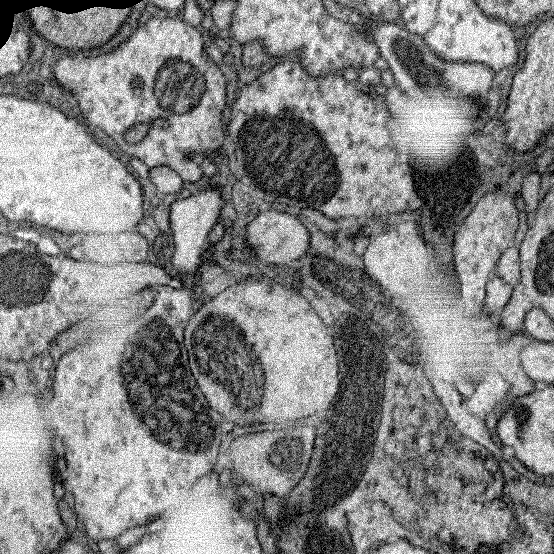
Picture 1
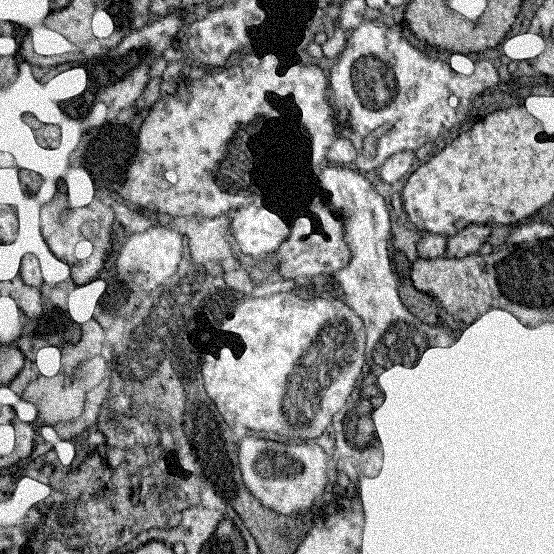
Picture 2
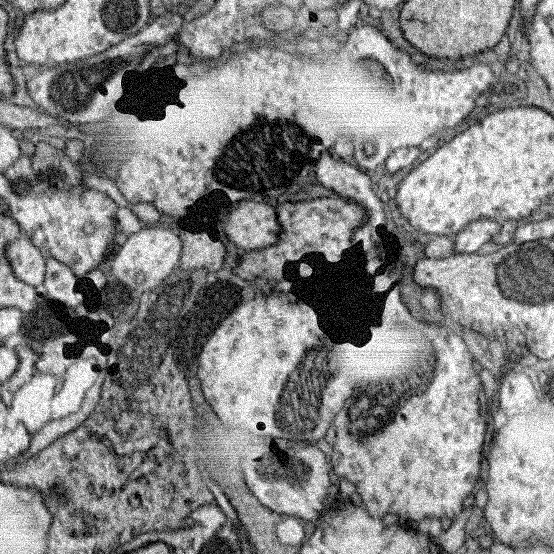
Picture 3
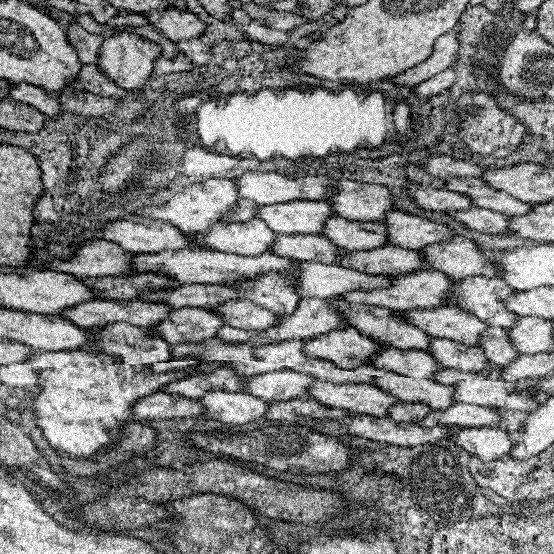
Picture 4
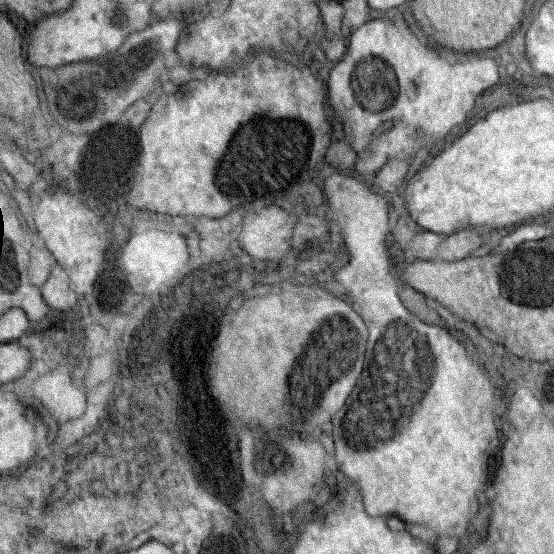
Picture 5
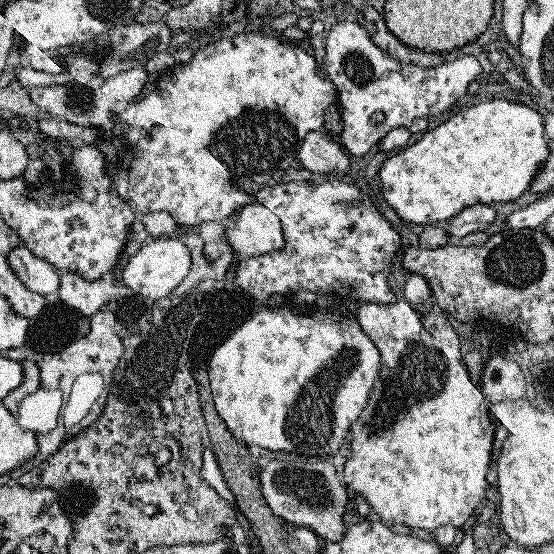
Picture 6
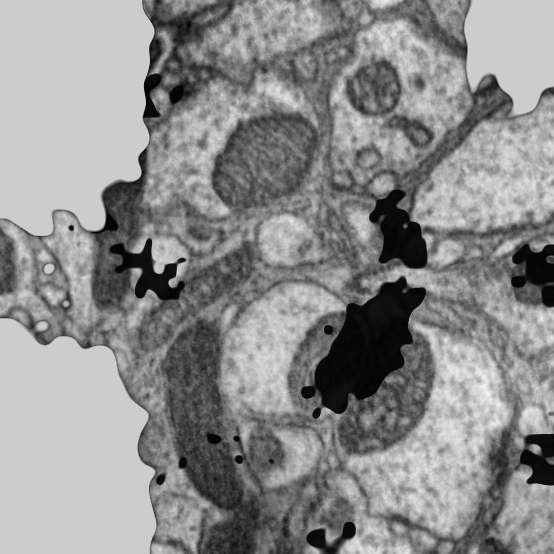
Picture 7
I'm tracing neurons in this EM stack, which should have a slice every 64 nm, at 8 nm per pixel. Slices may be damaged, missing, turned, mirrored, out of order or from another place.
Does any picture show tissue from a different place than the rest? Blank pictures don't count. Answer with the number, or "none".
4

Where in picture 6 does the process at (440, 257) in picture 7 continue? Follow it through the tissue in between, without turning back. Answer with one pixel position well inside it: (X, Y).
(476, 218)

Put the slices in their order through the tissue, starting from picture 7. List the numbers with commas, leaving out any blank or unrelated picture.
7, 1, 5, 2, 3, 6

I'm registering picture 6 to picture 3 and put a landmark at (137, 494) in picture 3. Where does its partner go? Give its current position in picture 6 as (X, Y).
(150, 505)

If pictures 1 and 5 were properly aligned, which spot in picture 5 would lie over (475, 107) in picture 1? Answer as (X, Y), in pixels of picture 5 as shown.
(78, 107)

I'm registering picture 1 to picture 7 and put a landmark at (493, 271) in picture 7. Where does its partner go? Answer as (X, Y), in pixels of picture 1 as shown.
(60, 271)

